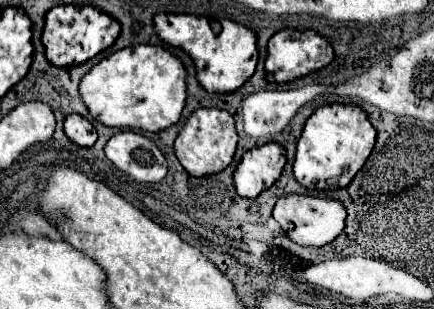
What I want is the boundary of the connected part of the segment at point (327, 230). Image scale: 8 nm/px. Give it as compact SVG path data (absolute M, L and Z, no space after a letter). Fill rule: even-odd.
M283 195L273 209L273 219L281 225L285 235L295 241L297 245L309 245L309 247L323 247L331 243L345 227L347 211L341 201L337 199L323 199L323 197L309 197L309 195Z

